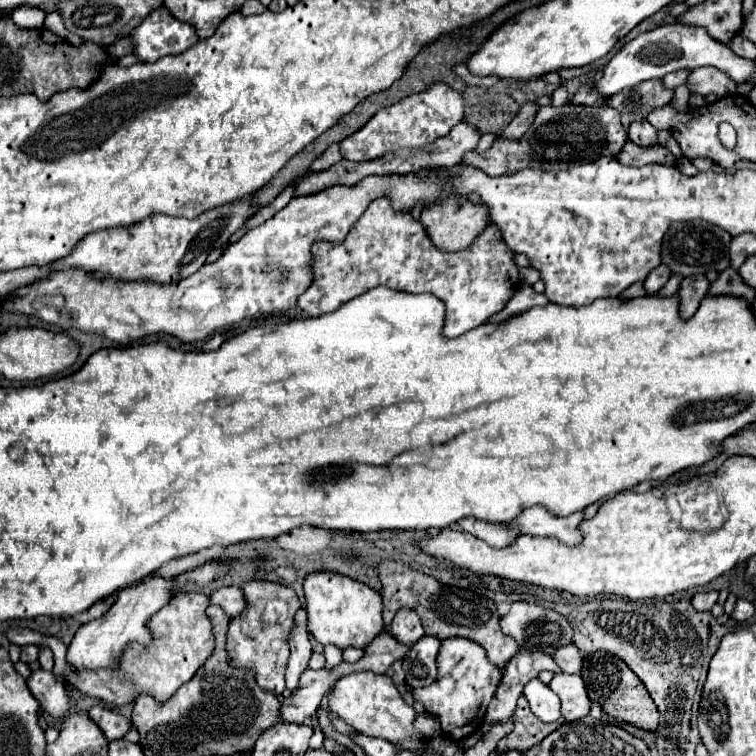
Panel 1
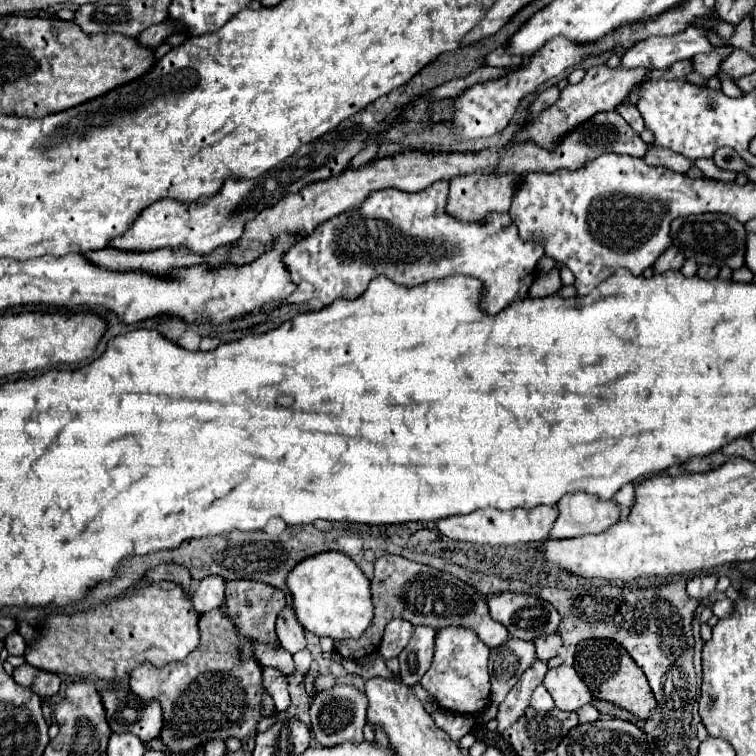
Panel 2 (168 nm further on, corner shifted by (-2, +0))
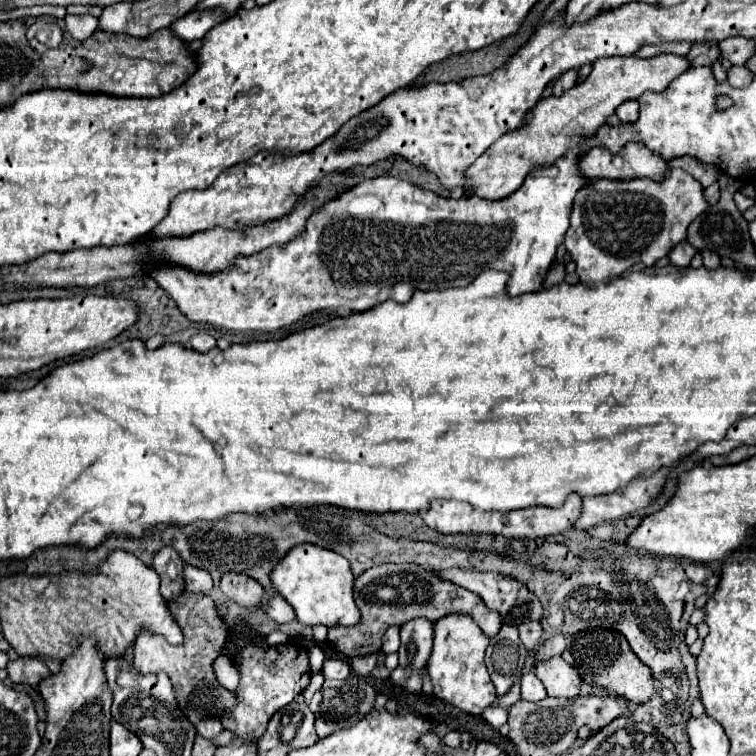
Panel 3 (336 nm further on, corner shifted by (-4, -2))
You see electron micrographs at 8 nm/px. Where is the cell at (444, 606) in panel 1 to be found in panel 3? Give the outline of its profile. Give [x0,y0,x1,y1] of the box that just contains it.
[328,563,502,659]

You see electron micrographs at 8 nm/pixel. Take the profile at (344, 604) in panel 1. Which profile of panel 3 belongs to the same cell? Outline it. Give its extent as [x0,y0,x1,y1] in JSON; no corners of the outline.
[270,543,362,627]

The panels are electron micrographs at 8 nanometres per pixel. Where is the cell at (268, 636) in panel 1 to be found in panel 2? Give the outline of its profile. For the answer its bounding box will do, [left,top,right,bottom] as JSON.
[226,581,286,643]

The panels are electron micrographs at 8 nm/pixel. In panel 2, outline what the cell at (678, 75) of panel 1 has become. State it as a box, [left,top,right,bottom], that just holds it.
[692,47,734,77]

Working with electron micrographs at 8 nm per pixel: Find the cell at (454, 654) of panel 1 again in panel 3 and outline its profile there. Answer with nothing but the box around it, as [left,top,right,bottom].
[426,613,498,715]

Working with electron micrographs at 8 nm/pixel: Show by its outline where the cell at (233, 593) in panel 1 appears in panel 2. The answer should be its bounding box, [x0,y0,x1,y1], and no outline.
[192,575,226,613]

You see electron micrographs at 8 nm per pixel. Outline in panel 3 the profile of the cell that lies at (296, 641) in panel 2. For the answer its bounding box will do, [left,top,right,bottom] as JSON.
[266,595,296,625]

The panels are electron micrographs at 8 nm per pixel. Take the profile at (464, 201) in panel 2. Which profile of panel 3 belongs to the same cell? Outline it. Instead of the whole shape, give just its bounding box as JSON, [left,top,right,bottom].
[464,55,688,201]

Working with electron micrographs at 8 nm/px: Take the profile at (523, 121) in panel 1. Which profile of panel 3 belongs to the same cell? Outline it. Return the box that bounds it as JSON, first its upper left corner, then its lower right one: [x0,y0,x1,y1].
[552,71,578,97]

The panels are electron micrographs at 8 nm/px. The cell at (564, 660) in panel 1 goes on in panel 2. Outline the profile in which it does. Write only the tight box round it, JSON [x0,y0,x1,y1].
[534,635,562,659]

